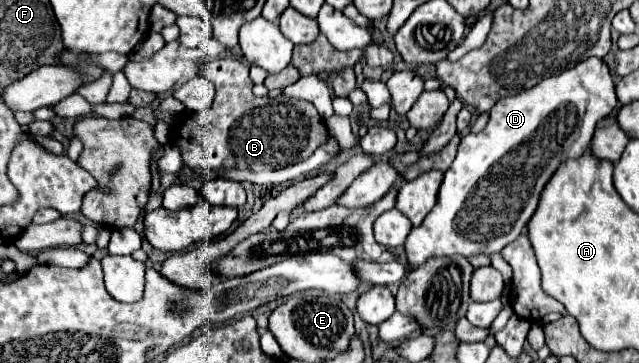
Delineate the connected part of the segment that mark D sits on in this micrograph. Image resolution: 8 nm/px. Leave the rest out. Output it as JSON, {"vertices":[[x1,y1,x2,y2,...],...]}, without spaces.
{"vertices":[[590,57,588,61,582,61,580,65,556,77,548,77,540,81,540,85,526,89,516,97,500,97,500,101,496,101,496,105,490,109,490,121,486,129,476,135,468,133,462,137,458,155,450,169,444,173,438,203,428,213,424,223,410,231,404,243,408,265,416,269,432,257,452,257,456,253,462,257,472,257,480,253,492,255,502,251,526,227,538,205,542,187,558,169,560,161,584,153,584,149,590,145,596,123,604,119,616,107,616,103,618,99,610,69,598,57]]}

